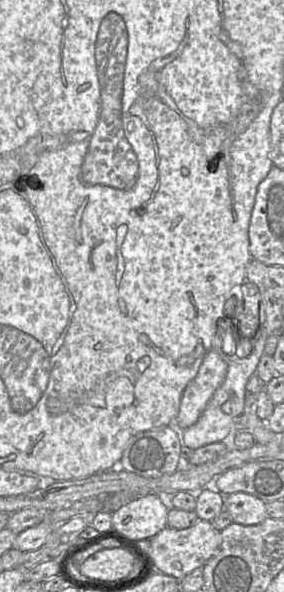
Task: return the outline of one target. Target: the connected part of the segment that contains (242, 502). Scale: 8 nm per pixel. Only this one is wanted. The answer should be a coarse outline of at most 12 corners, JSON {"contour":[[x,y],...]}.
{"contour":[[237,492],[224,496],[233,523],[256,525],[268,518],[264,501]]}

